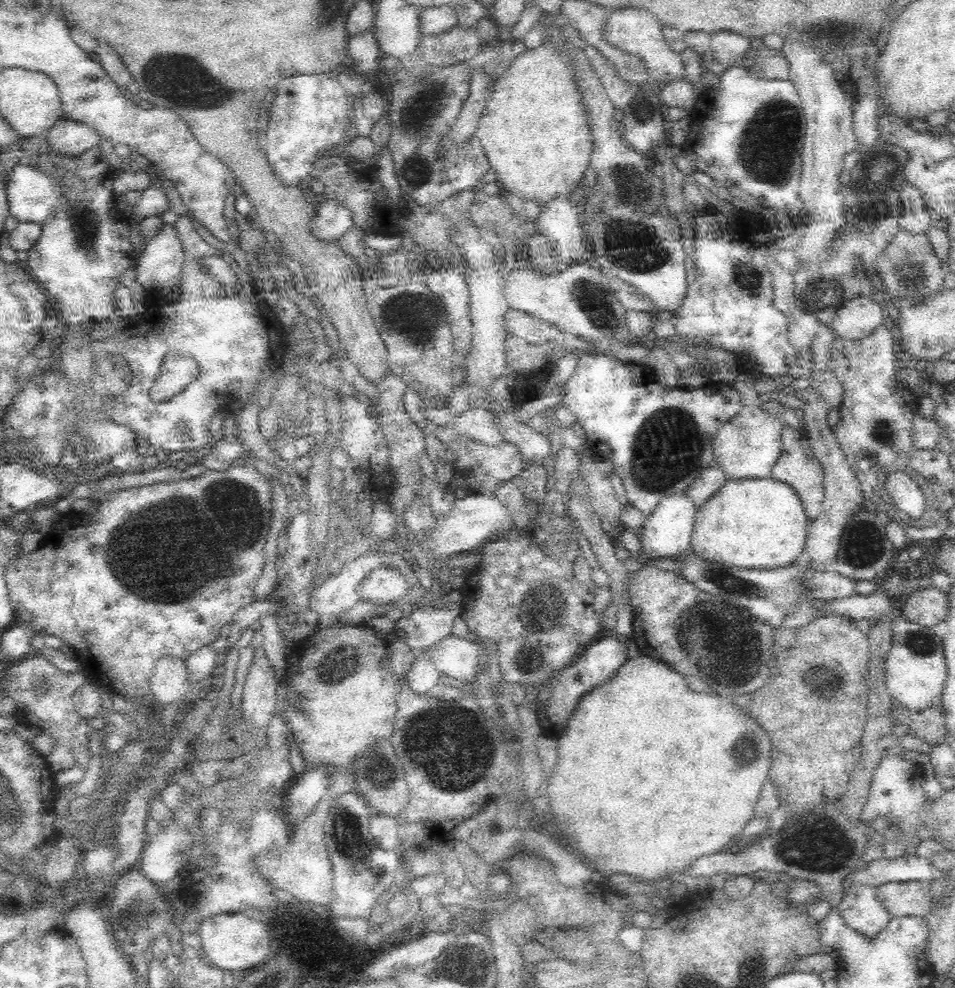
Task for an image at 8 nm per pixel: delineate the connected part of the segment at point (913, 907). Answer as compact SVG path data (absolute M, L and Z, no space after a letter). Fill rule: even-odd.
M888 882L876 887L876 897L892 917L923 917L931 905L930 891L918 882Z

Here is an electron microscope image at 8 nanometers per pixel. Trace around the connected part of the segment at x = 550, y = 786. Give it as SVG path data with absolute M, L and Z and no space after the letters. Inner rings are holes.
M649 656L630 658L614 673L611 679L595 686L582 696L565 724L564 732L557 738L557 761L552 770L552 777L545 785L545 791L548 793L548 800L554 812L556 826L560 830L554 827L551 829L556 837L562 834L564 848L570 848L570 846L576 848L572 851L576 852L592 871L600 873L604 881L616 872L624 872L646 880L654 880L658 876L670 876L670 874L672 874L670 878L676 878L677 875L686 873L694 864L694 860L722 852L722 848L734 836L738 838L744 826L755 817L760 786L768 776L768 768L770 768L771 740L768 740L769 736L760 730L760 726L753 718L748 718L745 714L740 718L740 714L734 712L732 704L724 702L720 696L690 692L686 678L680 676L679 672L670 668L665 662ZM738 756L744 760L744 768L740 772L736 772L734 768Z

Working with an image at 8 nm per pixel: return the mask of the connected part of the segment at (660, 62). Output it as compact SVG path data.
M626 7L609 10L603 26L605 41L633 56L639 56L650 72L650 78L658 82L658 86L685 78L684 67L678 52L674 52L663 37L663 26L648 9Z

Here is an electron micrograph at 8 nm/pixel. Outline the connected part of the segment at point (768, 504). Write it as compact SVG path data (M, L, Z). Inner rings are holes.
M771 477L727 480L704 504L697 506L688 552L725 566L771 569L793 563L805 547L808 517L796 492Z

